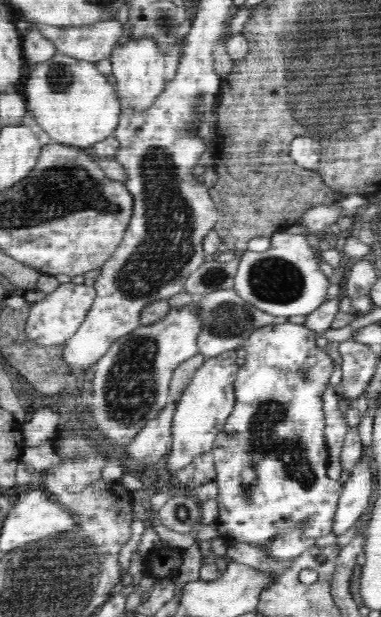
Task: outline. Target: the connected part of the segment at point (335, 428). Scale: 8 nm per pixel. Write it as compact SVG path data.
M330 384L323 392L322 401L326 420L324 435L329 451L327 476L332 482L340 482L343 479L340 454L348 426L344 412L339 409L337 392Z

